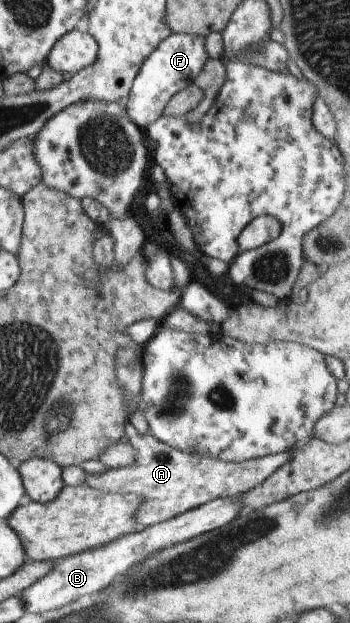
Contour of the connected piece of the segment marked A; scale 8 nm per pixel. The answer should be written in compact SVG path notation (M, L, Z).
M130 421L125 424L124 435L133 446L134 462L126 466L109 468L101 475L87 474L84 484L102 492L140 496L142 500L135 510L134 520L141 528L171 519L217 498L240 496L261 485L265 478L290 458L290 451L242 462L226 462L190 454L159 441L151 433L139 434Z

